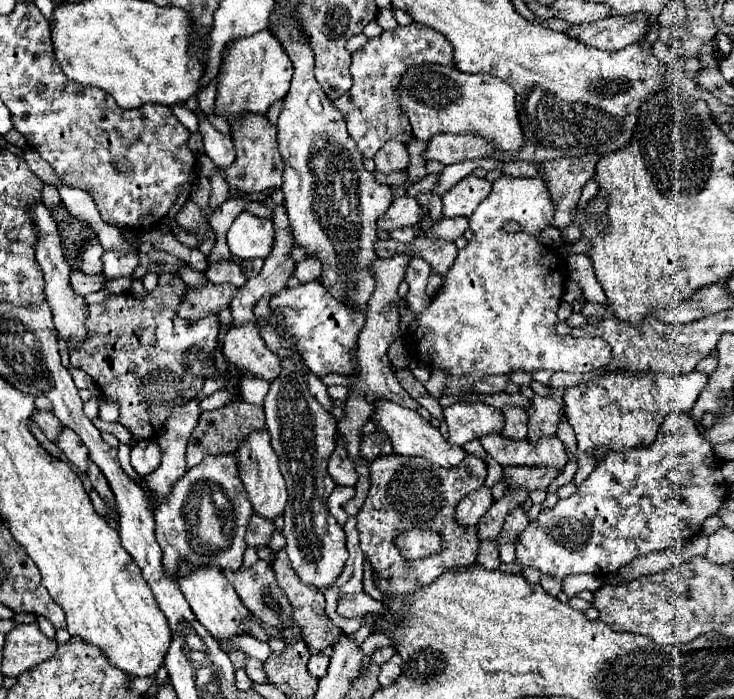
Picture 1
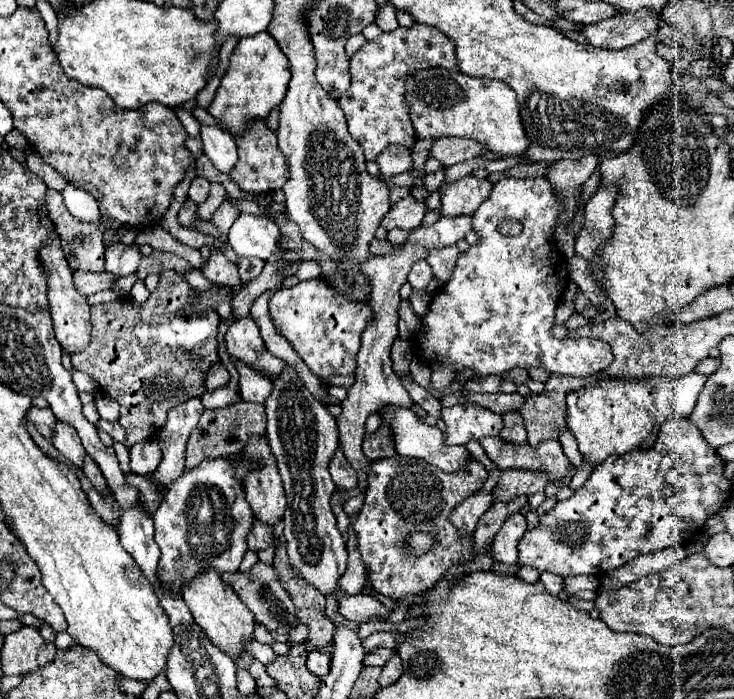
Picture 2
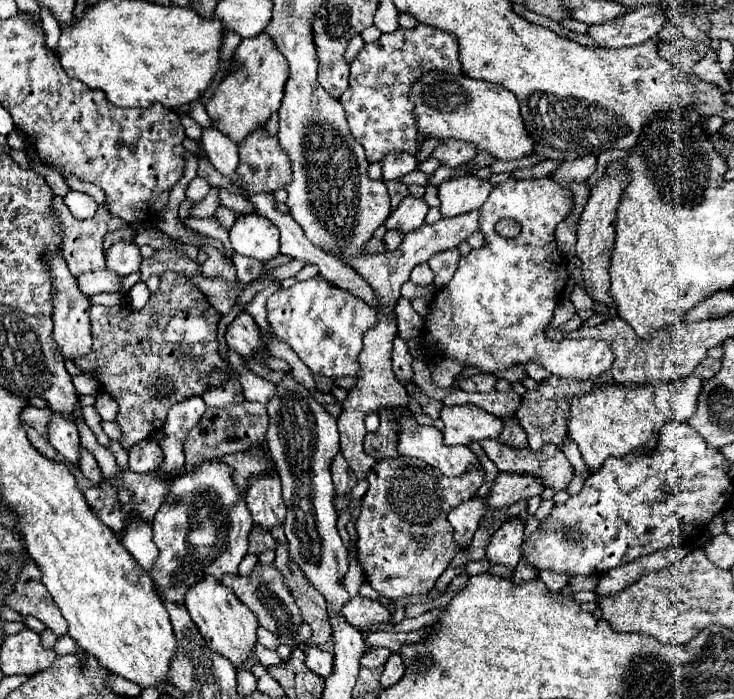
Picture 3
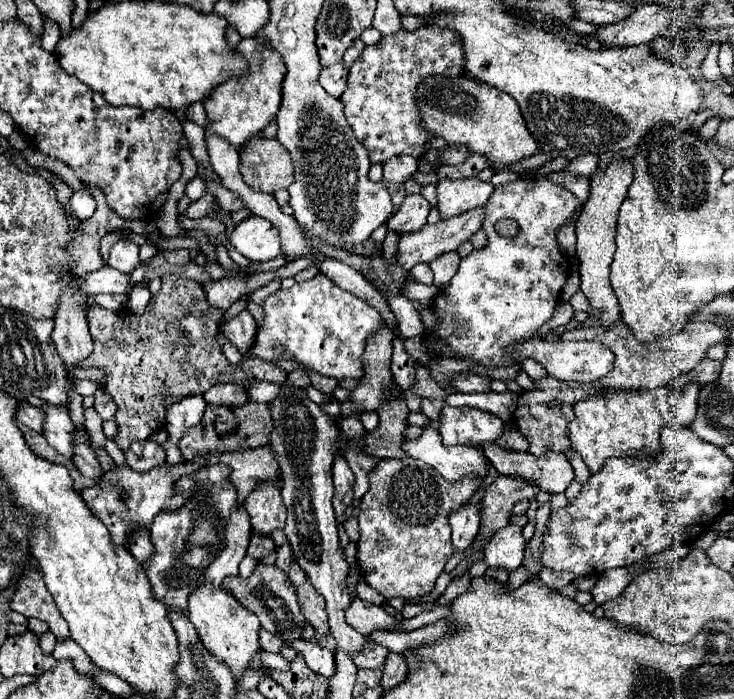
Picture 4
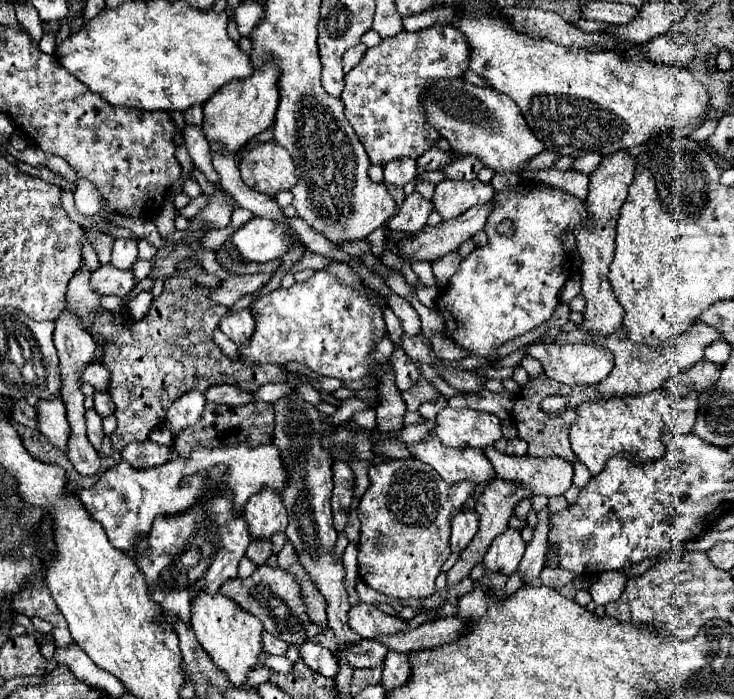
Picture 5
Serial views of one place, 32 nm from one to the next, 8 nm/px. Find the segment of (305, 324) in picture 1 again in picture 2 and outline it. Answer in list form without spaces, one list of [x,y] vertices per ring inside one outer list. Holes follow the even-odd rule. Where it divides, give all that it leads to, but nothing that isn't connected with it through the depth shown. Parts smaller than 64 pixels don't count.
[[[316,278],[298,282],[294,288],[280,288],[270,298],[268,308],[278,332],[294,346],[318,378],[328,378],[332,374],[354,374],[360,334],[372,316],[368,304],[350,302],[336,294],[322,278]]]

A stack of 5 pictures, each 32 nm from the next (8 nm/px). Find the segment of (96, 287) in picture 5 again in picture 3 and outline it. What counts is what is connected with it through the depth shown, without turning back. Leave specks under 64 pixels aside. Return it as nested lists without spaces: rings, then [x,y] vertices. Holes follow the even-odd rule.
[[[100,270],[100,272],[88,272],[76,276],[78,288],[82,294],[92,296],[98,292],[118,292],[120,290],[120,276],[110,270]]]

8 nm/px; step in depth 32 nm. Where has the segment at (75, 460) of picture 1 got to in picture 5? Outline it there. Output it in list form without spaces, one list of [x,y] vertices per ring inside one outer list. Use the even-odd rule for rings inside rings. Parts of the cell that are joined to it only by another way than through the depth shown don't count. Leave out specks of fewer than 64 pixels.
[[[42,400],[38,406],[40,432],[56,444],[60,452],[68,452],[68,418],[64,416],[64,404],[60,400]]]

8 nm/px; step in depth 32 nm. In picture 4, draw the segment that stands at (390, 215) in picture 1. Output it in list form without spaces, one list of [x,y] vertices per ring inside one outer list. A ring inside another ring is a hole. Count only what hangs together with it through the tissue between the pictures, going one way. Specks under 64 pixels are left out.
[[[410,194],[404,198],[402,206],[396,210],[394,216],[388,218],[388,230],[396,230],[400,234],[416,232],[426,224],[426,216],[430,212],[430,204],[422,194]]]

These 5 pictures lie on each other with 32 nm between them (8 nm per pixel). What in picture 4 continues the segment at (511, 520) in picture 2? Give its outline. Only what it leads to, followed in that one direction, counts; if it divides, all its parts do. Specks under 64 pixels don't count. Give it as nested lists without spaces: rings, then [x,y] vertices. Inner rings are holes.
[[[508,524],[484,548],[484,560],[488,566],[502,566],[508,568],[510,572],[516,570],[522,560],[524,560],[524,536],[522,536],[522,526]]]

